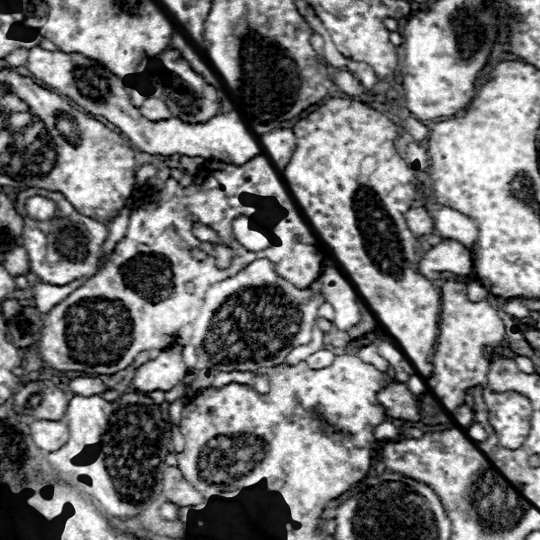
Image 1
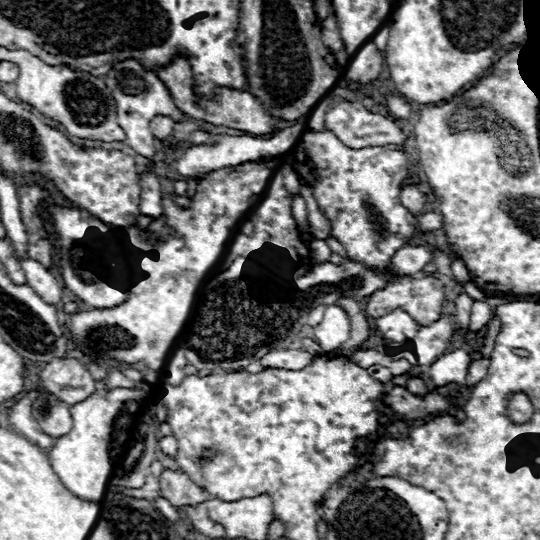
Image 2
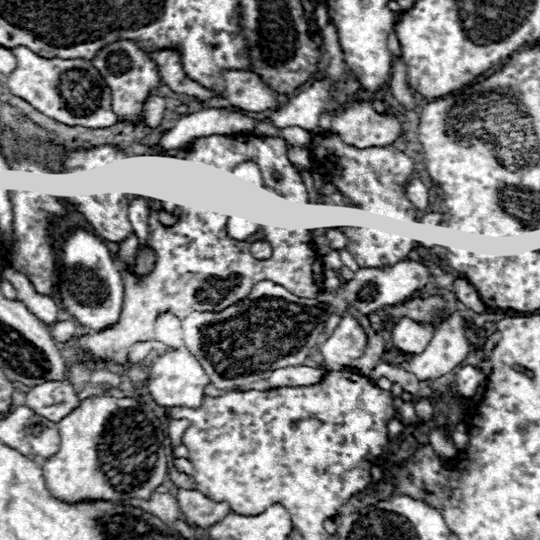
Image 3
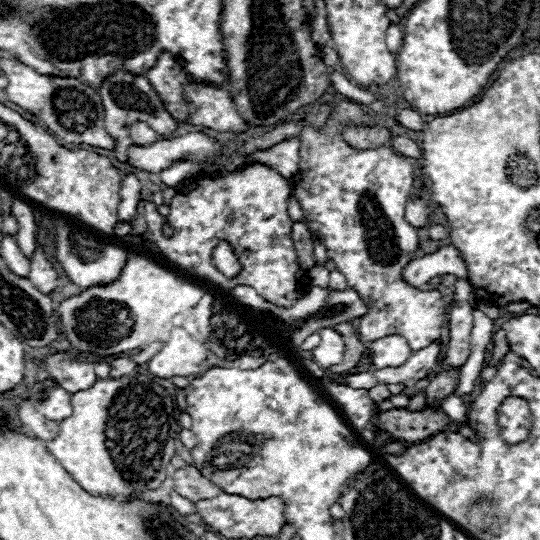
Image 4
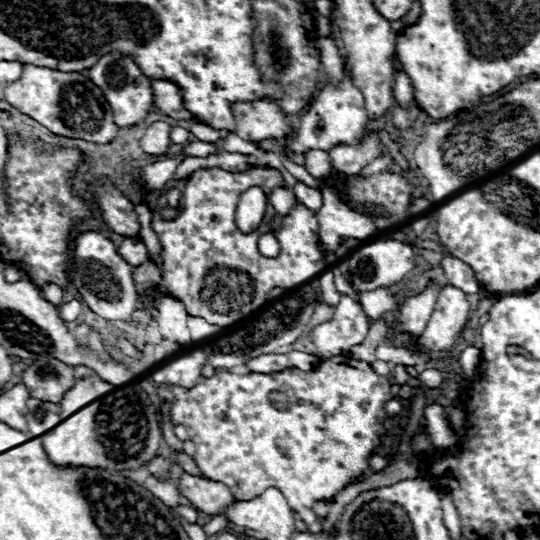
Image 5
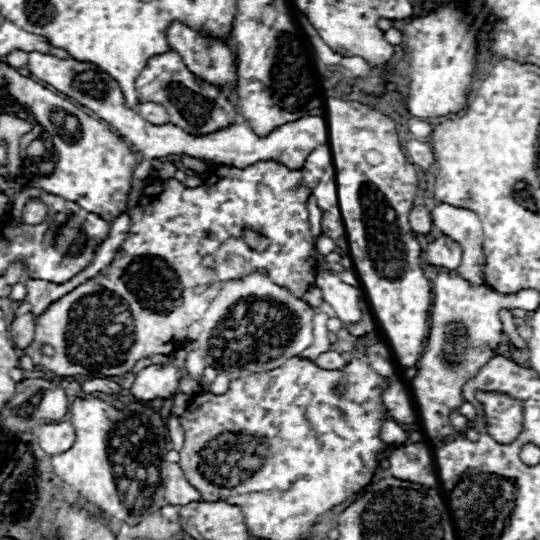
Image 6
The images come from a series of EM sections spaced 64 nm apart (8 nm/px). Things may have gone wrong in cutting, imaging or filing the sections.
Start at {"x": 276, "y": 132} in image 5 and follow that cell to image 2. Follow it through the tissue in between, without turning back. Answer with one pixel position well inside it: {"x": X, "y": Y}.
{"x": 232, "y": 108}

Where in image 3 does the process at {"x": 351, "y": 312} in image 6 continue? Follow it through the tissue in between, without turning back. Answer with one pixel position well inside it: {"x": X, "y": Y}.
{"x": 348, "y": 342}

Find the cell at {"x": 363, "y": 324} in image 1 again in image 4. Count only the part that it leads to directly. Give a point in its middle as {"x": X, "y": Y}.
{"x": 355, "y": 349}

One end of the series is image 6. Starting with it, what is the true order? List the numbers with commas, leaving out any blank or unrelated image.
6, 1, 4, 2, 3, 5

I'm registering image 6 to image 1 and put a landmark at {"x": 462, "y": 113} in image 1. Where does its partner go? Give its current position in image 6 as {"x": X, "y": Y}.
{"x": 461, "y": 110}

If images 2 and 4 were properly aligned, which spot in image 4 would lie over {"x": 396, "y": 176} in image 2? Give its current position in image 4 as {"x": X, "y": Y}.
{"x": 399, "y": 187}

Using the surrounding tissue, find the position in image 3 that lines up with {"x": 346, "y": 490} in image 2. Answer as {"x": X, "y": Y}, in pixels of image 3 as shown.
{"x": 356, "y": 507}

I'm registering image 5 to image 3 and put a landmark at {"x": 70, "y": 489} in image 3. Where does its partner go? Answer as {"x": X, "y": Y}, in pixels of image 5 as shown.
{"x": 67, "y": 464}

